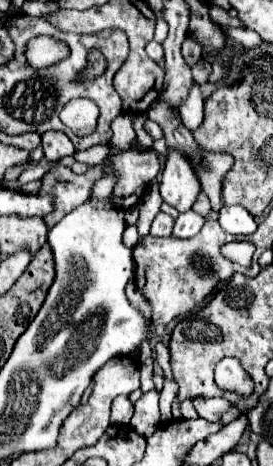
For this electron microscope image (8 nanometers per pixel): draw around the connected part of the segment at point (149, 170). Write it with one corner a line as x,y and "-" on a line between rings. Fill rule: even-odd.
153,150
121,152
111,158
117,182
113,188
112,203
121,210
129,210
141,200
145,186
155,180
159,172
159,158

